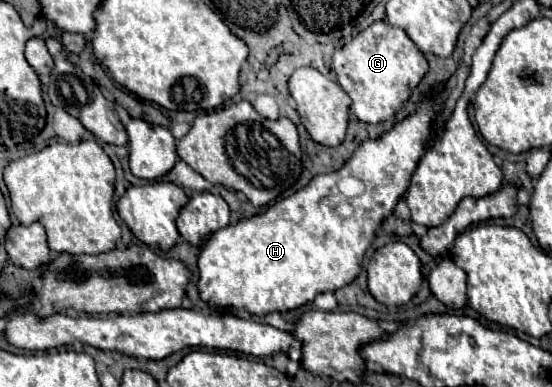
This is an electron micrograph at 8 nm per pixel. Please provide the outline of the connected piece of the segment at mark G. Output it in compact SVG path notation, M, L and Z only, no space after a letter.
M380 20L354 36L344 48L336 50L332 68L338 74L338 84L352 98L350 110L354 116L362 122L380 124L392 120L410 100L412 92L428 72L428 62L402 28Z

